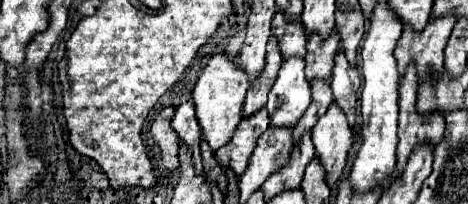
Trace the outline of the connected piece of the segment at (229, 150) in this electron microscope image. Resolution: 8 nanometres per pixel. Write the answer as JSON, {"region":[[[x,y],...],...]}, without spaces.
{"region":[[[260,110],[250,118],[244,118],[236,132],[234,138],[220,150],[214,152],[218,164],[222,168],[232,168],[234,174],[240,178],[244,174],[244,168],[248,168],[248,160],[256,148],[258,138],[266,132],[270,120],[268,120],[268,112]]]}

